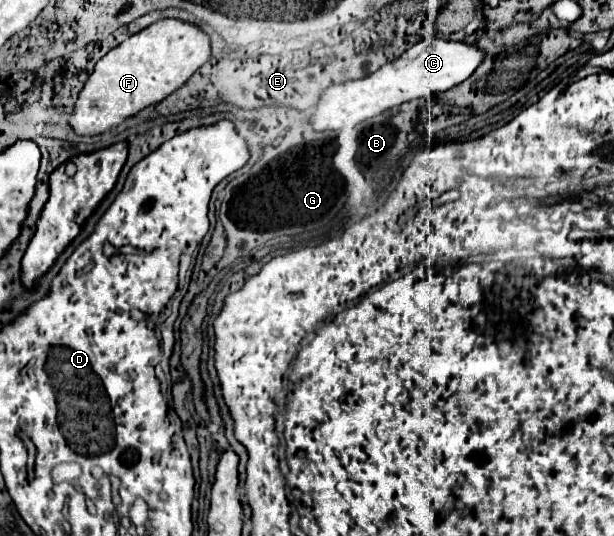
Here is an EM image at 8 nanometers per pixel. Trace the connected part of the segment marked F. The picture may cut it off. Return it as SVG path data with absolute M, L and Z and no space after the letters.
M159 19L139 33L127 37L99 59L89 75L69 125L79 135L97 135L117 127L125 117L155 105L179 89L211 57L211 37L195 23L181 19Z

